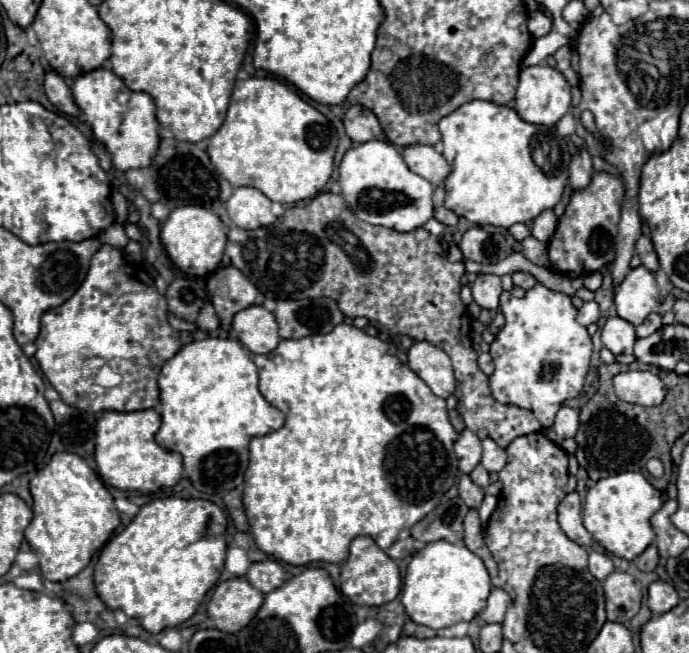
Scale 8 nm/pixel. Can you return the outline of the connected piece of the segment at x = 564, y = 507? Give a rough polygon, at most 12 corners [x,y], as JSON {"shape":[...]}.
{"shape":[[568,493],[558,505],[562,531],[582,547],[592,535],[582,525],[578,493]]}

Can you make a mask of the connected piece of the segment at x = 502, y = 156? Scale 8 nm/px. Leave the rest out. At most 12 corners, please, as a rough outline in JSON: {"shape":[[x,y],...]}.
{"shape":[[468,101],[440,121],[446,205],[530,223],[568,181],[552,127]]}

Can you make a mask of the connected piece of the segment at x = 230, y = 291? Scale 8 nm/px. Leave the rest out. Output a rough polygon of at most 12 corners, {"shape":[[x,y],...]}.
{"shape":[[236,267],[208,279],[210,301],[224,325],[264,295]]}

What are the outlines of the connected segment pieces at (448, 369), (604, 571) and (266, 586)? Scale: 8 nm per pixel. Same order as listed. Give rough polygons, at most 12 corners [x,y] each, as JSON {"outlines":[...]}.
{"outlines":[[[416,341],[408,367],[448,399],[454,389],[450,357],[436,345]],[[592,551],[588,569],[598,581],[614,571],[608,555]],[[268,559],[252,563],[246,579],[262,593],[284,583],[284,569]]]}

